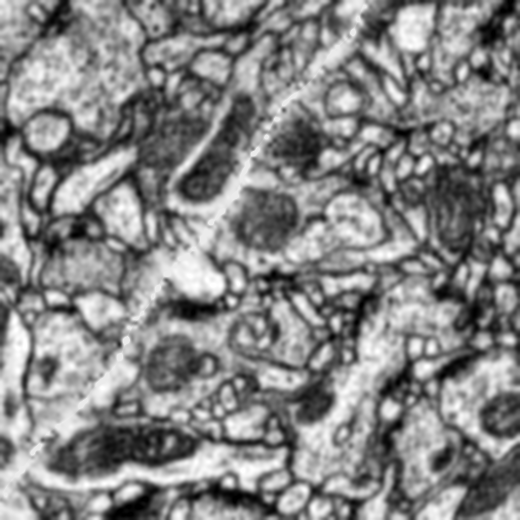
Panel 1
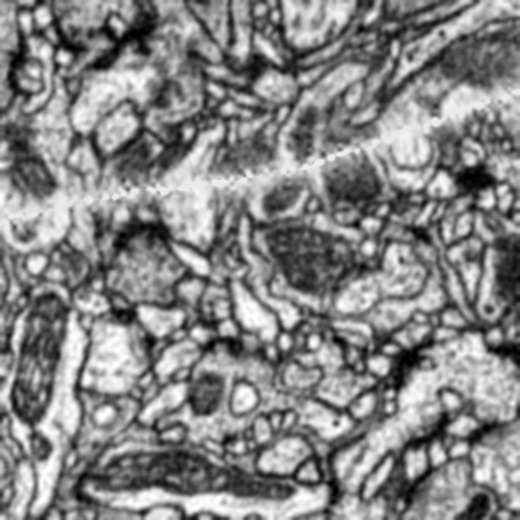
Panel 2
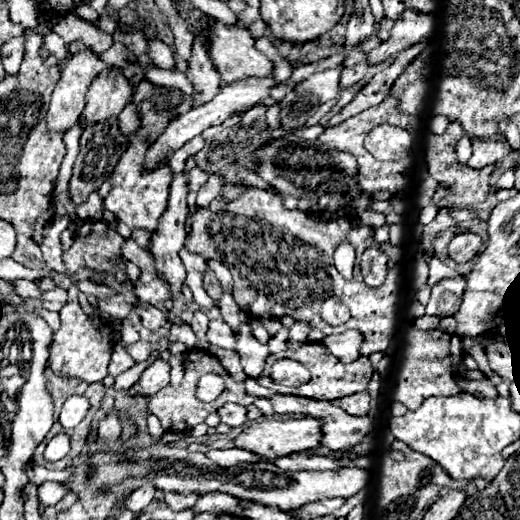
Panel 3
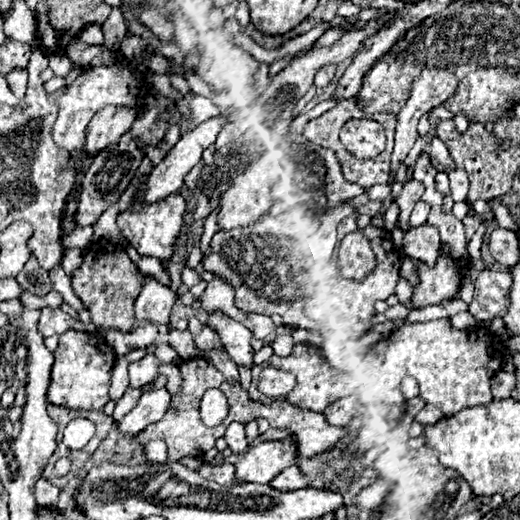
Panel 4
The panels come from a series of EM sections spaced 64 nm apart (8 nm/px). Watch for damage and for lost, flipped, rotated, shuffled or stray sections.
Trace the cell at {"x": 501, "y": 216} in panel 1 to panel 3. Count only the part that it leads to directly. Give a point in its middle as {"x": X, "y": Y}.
{"x": 464, "y": 247}

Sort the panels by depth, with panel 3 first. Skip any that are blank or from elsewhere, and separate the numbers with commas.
3, 4, 2, 1

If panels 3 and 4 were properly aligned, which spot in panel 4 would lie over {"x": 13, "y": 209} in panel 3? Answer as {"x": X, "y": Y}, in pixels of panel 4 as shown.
{"x": 25, "y": 222}

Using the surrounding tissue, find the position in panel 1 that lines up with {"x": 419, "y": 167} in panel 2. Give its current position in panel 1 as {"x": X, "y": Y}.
{"x": 352, "y": 114}

